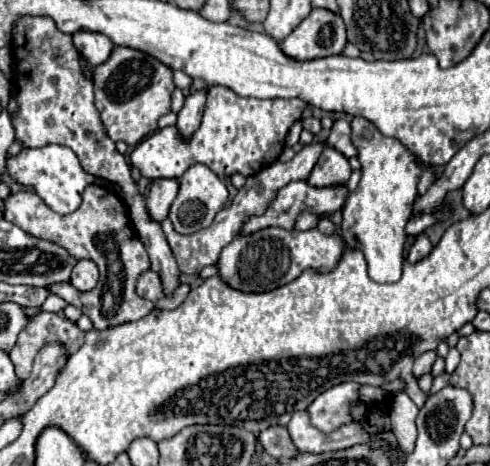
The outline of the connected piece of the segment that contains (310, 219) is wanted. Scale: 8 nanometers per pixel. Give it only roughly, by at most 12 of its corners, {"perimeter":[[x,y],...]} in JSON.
{"perimeter":[[300,214],[296,230],[316,228],[318,214]]}

